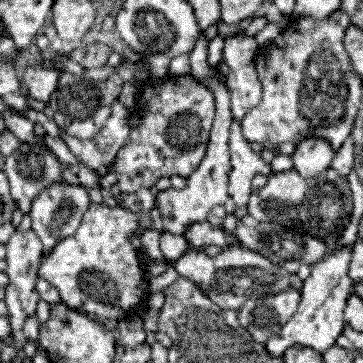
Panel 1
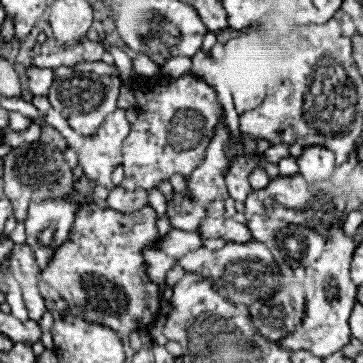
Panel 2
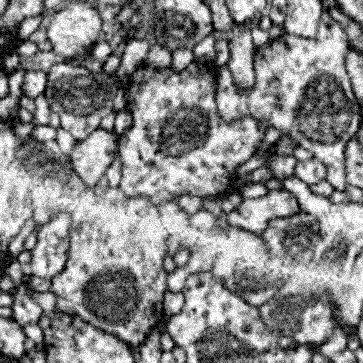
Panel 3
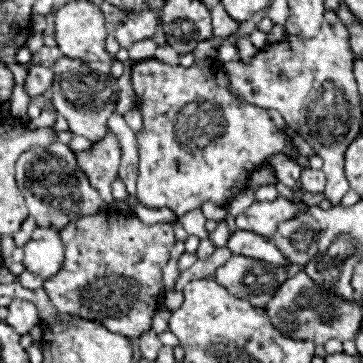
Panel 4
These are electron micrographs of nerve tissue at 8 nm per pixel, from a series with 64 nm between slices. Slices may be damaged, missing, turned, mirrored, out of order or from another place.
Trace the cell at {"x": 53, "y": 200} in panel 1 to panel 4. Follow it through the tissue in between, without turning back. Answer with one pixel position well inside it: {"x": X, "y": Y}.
{"x": 43, "y": 252}

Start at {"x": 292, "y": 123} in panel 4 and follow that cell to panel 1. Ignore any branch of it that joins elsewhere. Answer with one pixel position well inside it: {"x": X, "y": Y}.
{"x": 309, "y": 85}

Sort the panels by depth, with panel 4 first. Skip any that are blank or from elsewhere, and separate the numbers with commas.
4, 3, 2, 1

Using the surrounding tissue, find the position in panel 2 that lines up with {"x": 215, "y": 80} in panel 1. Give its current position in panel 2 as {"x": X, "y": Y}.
{"x": 215, "y": 82}

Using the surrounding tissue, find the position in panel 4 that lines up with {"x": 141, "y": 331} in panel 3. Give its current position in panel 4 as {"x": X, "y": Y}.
{"x": 134, "y": 320}

